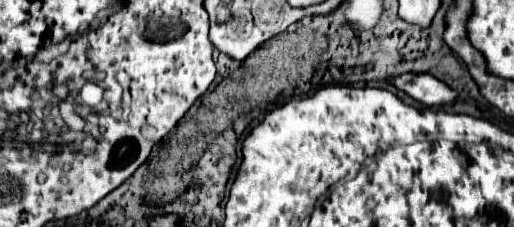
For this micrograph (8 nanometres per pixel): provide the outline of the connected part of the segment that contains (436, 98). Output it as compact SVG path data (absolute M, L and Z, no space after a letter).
M401 74L389 80L425 106L447 106L457 100L457 92L431 74Z

